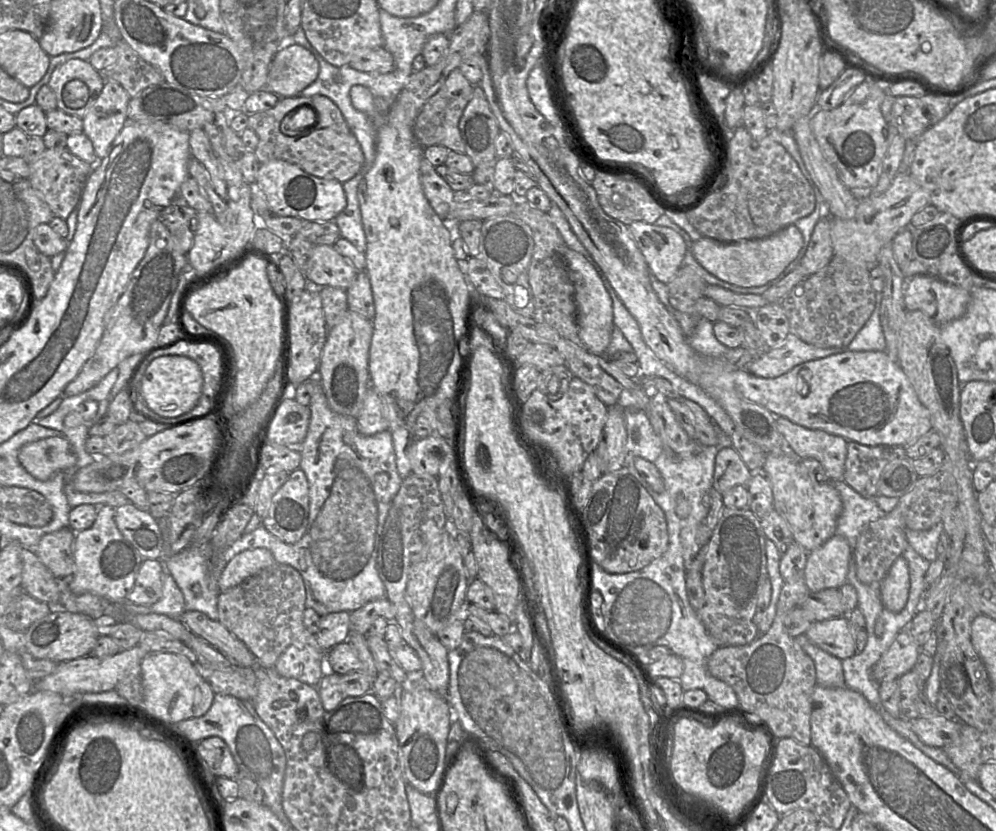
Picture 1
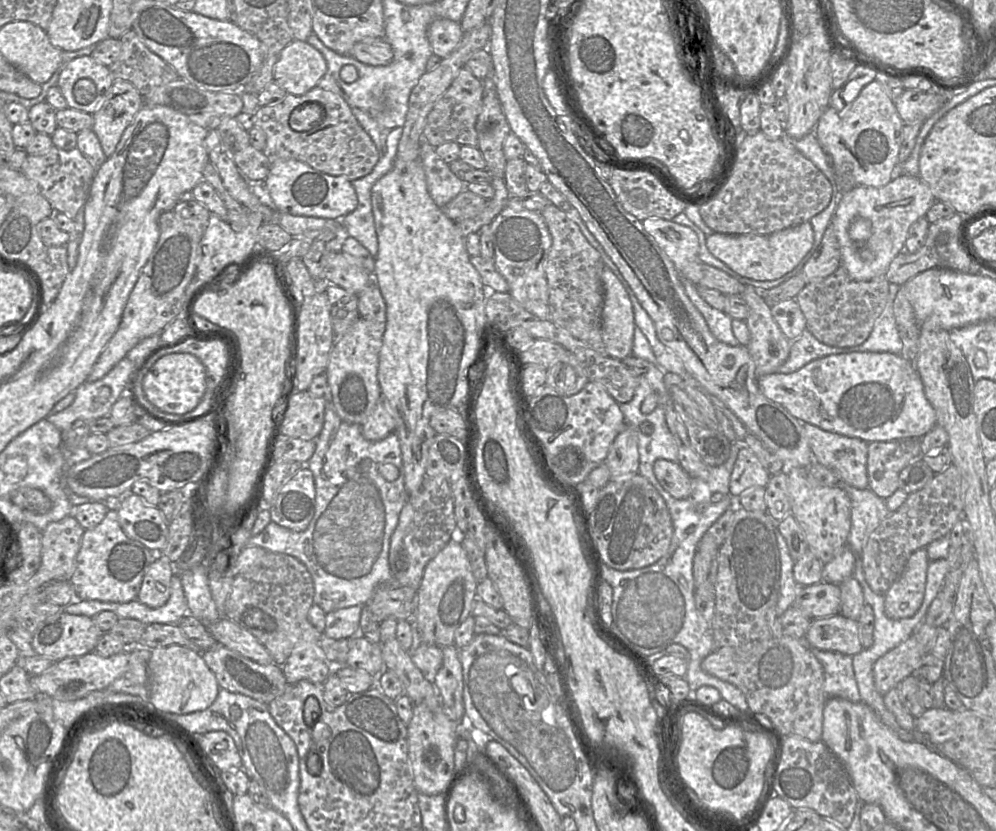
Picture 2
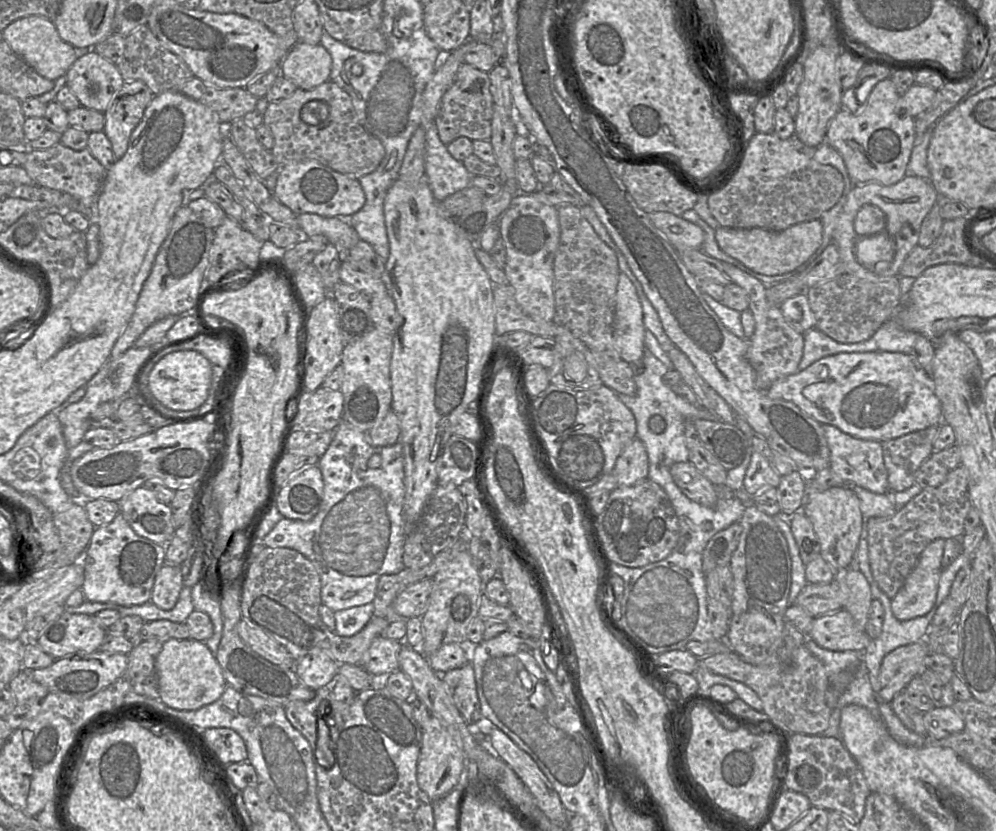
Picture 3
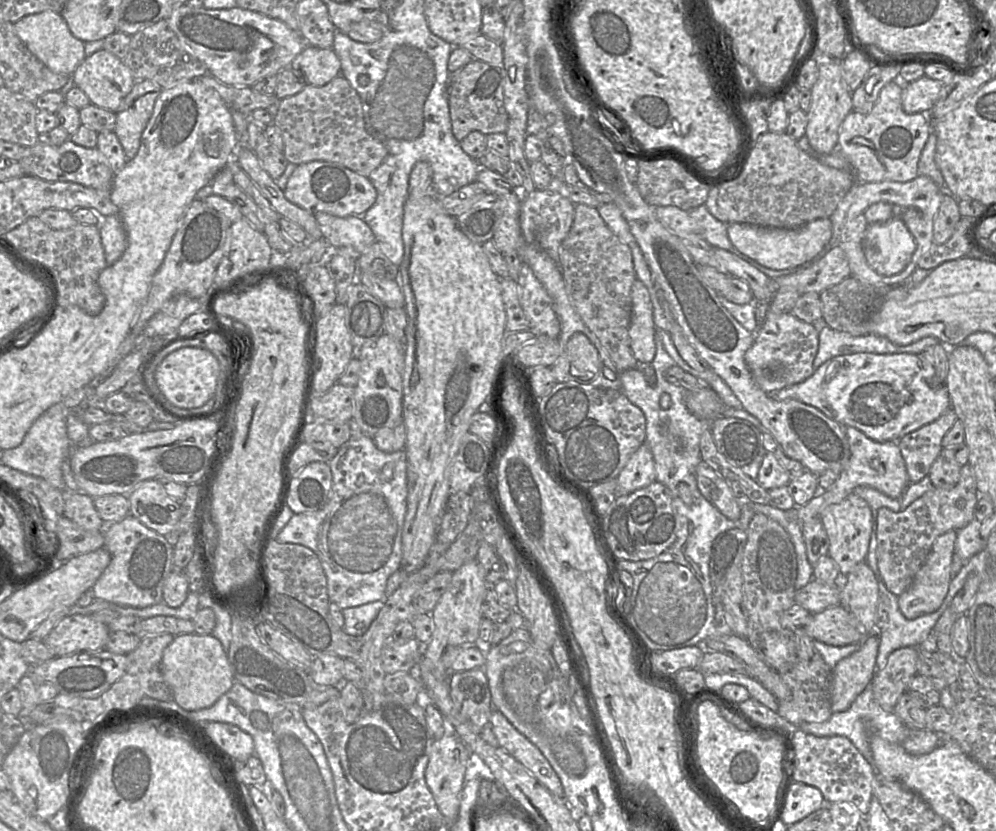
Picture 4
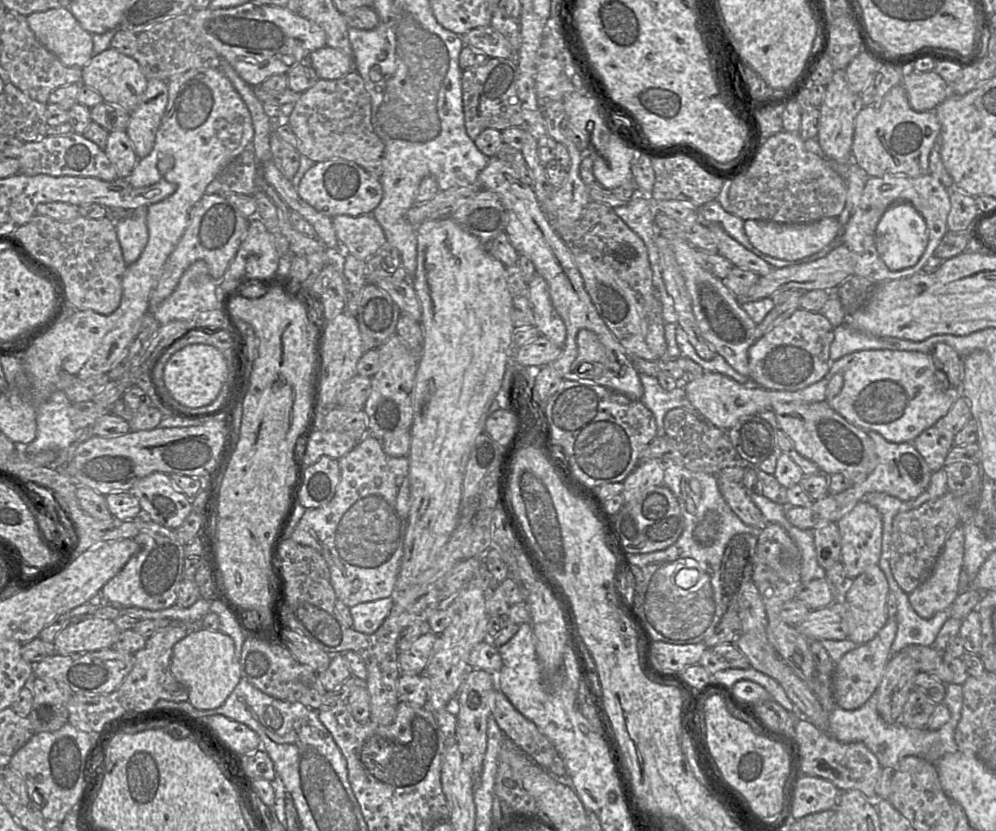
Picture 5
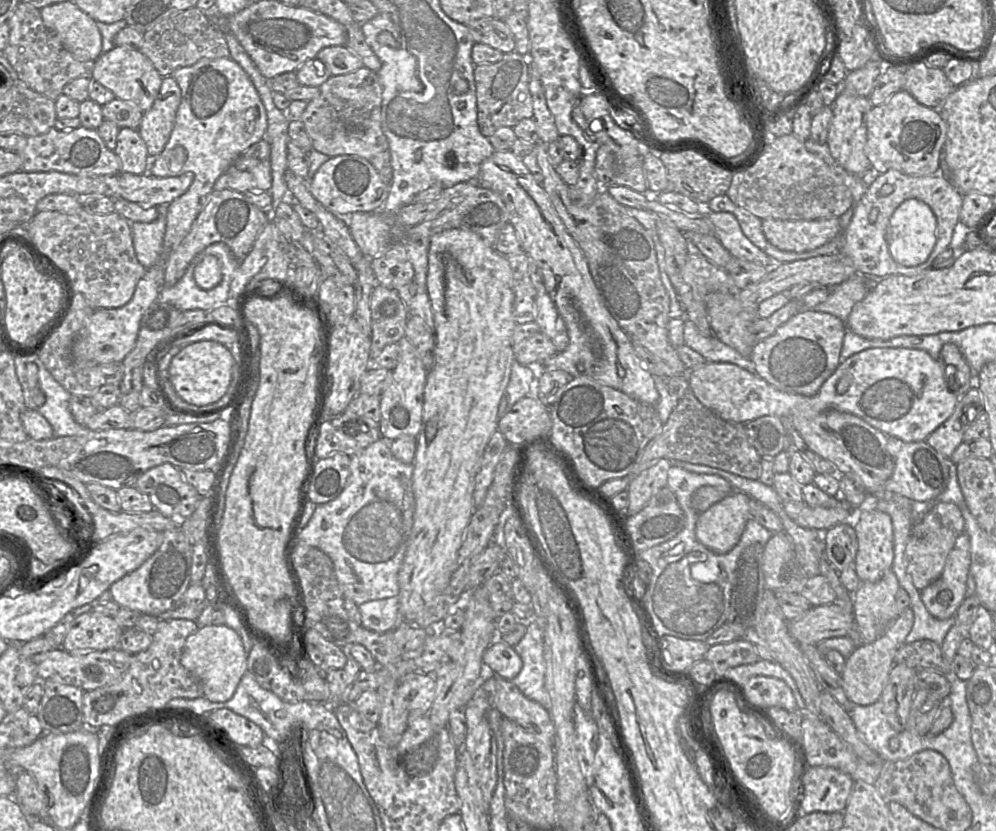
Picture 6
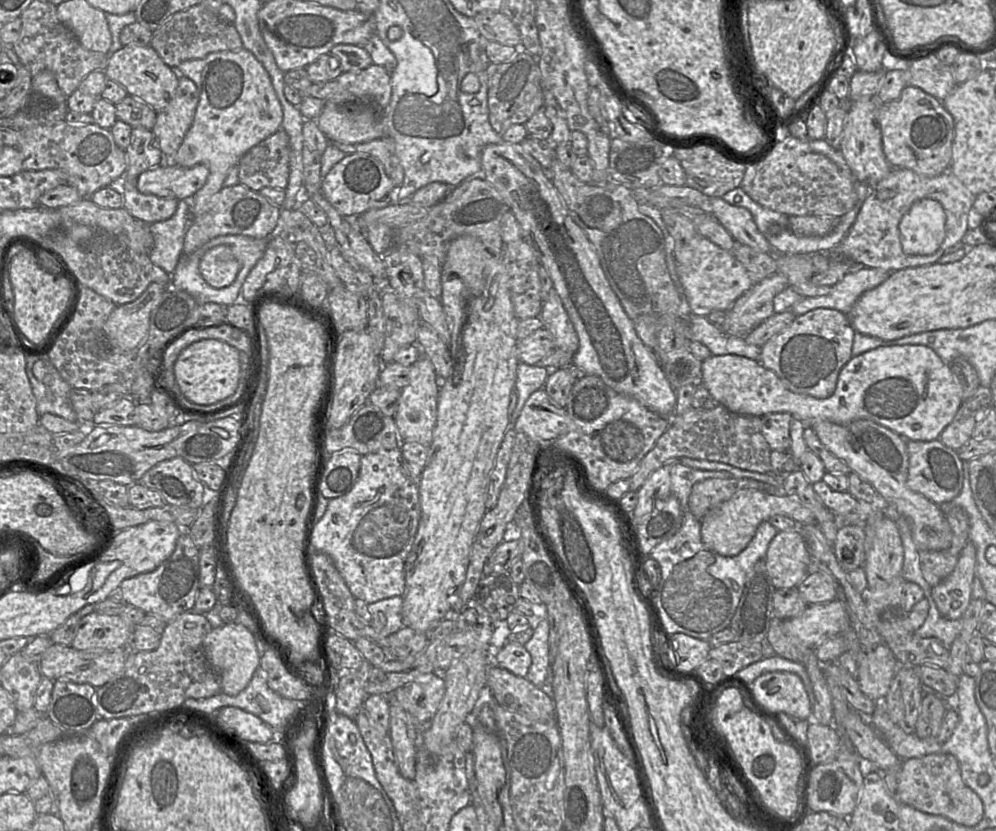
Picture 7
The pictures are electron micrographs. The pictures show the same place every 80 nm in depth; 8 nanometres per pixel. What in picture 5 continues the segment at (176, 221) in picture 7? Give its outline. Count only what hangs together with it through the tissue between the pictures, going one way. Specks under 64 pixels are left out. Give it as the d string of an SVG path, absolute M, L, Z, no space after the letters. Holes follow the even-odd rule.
M146 209L130 217L116 220L117 237L126 263L134 263L148 242Z

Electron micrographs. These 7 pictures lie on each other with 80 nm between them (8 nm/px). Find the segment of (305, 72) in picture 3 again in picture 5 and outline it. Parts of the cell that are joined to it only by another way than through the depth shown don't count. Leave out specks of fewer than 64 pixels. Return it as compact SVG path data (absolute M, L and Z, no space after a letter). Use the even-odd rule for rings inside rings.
M327 46L313 51L306 63L322 80L339 79L354 70L354 60L351 54Z

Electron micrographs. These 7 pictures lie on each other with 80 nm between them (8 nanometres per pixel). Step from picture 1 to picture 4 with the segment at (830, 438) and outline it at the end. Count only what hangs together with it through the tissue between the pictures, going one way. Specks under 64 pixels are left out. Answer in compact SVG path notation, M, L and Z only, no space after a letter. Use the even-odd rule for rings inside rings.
M845 427L844 432L851 444L851 456L847 465L839 472L837 482L827 491L820 491L805 505L786 511L790 518L800 523L819 518L828 506L840 503L859 486L874 488L894 499L899 499L909 486L905 461L897 443L874 441L853 427Z

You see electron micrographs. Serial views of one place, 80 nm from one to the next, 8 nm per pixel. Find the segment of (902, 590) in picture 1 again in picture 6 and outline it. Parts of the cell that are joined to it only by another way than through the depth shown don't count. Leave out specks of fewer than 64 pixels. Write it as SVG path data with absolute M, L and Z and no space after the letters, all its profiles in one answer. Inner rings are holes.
M964 532L955 541L941 576L920 592L928 612L937 619L954 617L966 598L966 585L971 563L968 535Z

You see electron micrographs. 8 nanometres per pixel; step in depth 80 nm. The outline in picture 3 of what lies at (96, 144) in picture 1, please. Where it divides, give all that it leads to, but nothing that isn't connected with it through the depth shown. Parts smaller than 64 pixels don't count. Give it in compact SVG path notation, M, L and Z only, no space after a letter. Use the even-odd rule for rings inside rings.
M125 81L111 100L104 112L103 132L111 142L116 159L126 153L131 133L154 96L144 82Z

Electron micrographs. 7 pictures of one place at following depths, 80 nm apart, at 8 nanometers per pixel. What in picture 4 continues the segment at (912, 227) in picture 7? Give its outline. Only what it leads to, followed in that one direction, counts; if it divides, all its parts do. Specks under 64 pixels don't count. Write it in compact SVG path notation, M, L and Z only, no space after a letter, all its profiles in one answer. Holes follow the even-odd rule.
M892 206L892 217L884 222L879 222L879 220L875 223L873 223L870 228L869 228L869 232L868 232L868 239L870 240L870 245L869 243L866 242L865 245L865 255L866 255L866 259L868 264L871 266L871 268L876 271L878 274L884 275L884 276L891 276L891 275L895 275L900 273L903 269L905 269L905 267L908 265L908 263L910 262L912 255L914 253L914 251L916 250L917 244L916 241L914 239L914 237L912 236L912 234L910 233L910 231L908 230L908 228L906 227L905 223L903 222L903 220L899 217L899 216L893 216L893 206Z

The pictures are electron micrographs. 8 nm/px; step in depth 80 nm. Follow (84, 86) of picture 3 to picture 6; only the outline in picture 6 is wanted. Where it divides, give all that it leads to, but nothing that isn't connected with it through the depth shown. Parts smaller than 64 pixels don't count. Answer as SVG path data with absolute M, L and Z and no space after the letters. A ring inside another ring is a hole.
M115 46L101 54L95 61L90 73L93 82L109 89L115 99L137 105L143 112L147 111L159 94L163 77L155 69L151 60L138 49Z

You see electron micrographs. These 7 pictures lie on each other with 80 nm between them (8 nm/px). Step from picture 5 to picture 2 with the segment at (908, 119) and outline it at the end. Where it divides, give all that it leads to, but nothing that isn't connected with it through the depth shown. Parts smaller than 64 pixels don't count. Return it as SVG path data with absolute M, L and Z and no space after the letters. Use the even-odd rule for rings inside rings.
M876 79L842 110L829 107L820 117L814 133L834 163L836 189L844 194L855 186L882 187L902 175L898 155L903 127L896 106L887 94L887 86Z

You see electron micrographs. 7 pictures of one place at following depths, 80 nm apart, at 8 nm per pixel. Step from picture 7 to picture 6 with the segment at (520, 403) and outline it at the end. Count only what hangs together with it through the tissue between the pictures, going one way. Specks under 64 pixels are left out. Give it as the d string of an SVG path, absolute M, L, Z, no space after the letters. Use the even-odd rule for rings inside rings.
M517 361L513 362L510 380L498 408L500 418L504 416L515 403L531 395L531 383L534 379L534 373L528 366L522 365Z

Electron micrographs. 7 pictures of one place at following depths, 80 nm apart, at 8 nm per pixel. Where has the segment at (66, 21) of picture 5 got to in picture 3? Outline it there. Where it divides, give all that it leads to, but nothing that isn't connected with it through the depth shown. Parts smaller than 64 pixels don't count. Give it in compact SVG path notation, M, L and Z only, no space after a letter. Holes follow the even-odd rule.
M32 15L11 22L2 31L4 40L36 72L49 80L65 76L68 69L78 58L76 49L63 41L52 20L43 16Z

